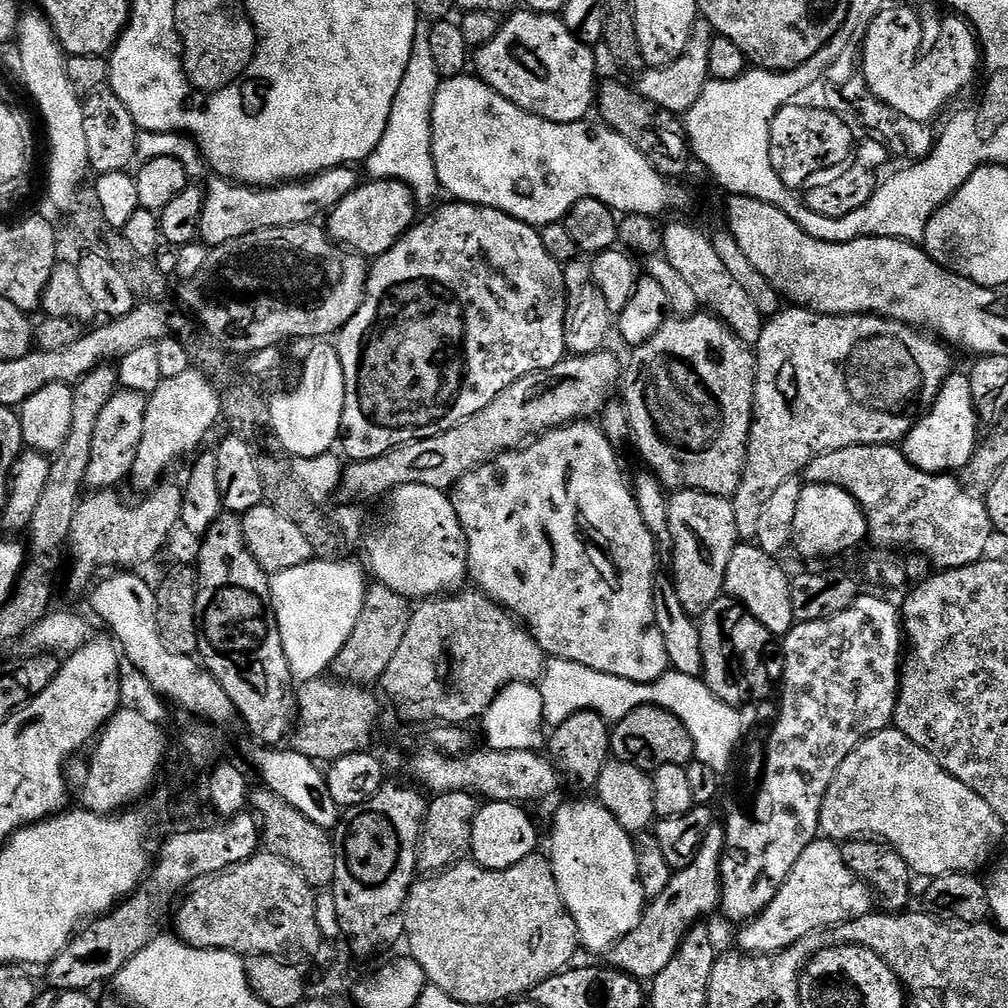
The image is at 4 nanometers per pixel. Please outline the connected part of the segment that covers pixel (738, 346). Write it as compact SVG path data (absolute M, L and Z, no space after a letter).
M701 310L694 316L676 316L665 319L664 324L645 344L635 349L632 361L627 361L622 372L622 403L630 414L630 426L632 427L631 439L636 440L636 448L640 456L645 460L647 467L653 476L660 479L660 483L668 490L698 490L715 496L733 497L742 482L744 467L748 461L748 439L752 433L752 411L754 410L754 382L756 381L756 354L749 345L743 342L725 326L719 318Z

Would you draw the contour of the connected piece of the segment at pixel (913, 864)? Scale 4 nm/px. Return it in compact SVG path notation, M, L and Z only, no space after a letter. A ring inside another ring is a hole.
M889 726L864 739L844 759L842 766L838 766L838 774L834 774L834 782L830 782L830 790L826 790L826 798L822 802L820 831L827 839L837 842L857 838L883 840L902 854L906 866L917 877L935 878L951 872L979 873L979 868L988 859L991 861L1001 847L999 844L1004 840L1006 826L998 814L994 814L994 810L990 810L990 806L970 790L970 786L958 782L958 778L942 770L942 766L938 766L936 759L926 754L922 746L910 742L910 738L895 726Z

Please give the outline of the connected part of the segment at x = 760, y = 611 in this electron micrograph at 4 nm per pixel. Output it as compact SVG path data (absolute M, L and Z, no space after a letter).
M755 542L737 543L734 554L730 554L730 566L726 566L724 590L733 600L740 601L751 616L758 618L766 626L769 637L783 638L798 622L794 614L794 602L790 598L792 581L789 573L784 573L781 561L766 554Z

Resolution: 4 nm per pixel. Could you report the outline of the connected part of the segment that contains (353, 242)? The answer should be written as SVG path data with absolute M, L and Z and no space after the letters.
M370 180L357 185L329 213L326 230L336 243L359 252L366 258L381 256L390 250L415 223L418 211L411 190L397 180Z

